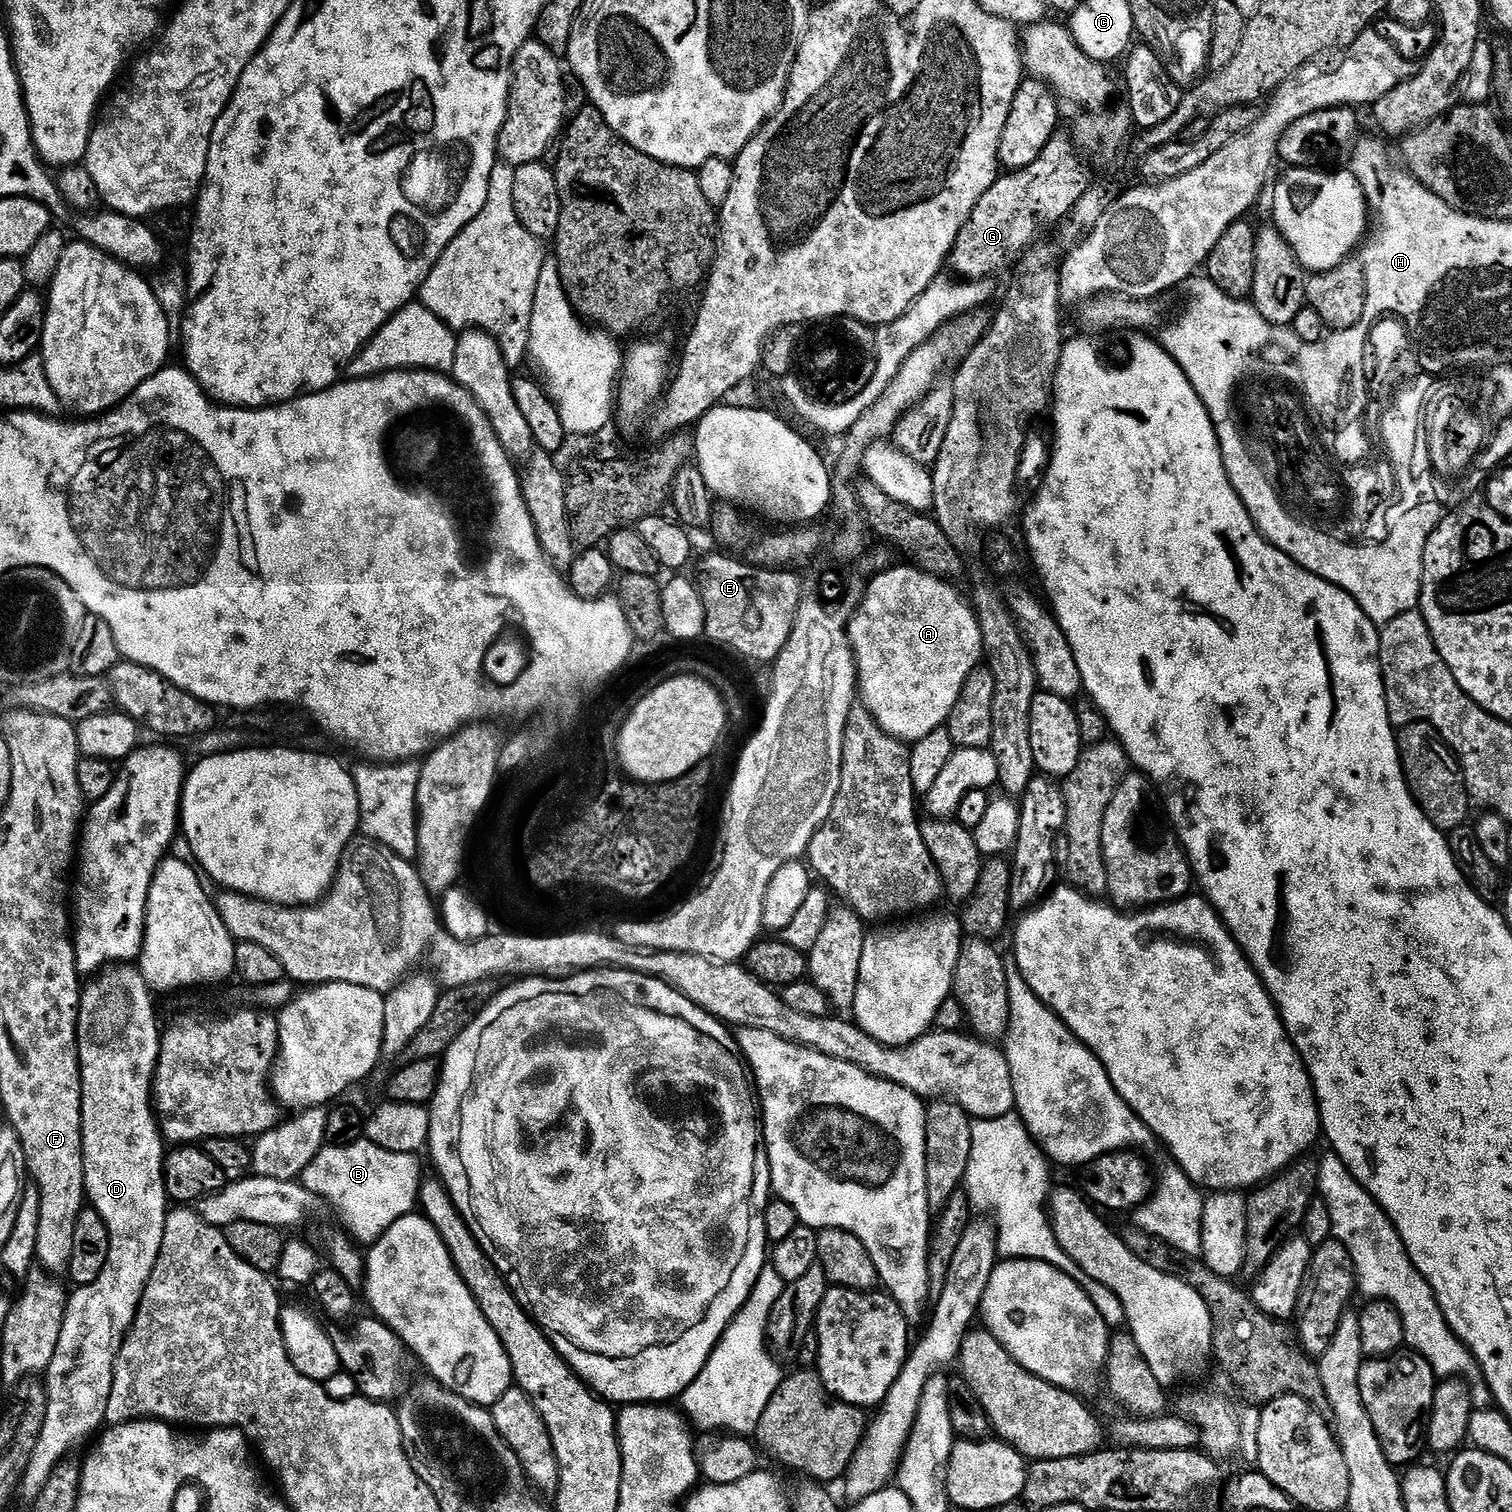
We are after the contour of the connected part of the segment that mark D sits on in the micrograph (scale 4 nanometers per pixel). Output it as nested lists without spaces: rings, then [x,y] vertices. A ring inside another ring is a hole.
[[[112,966],[83,985],[80,993],[80,1013],[78,1014],[78,1058],[80,1059],[80,1077],[82,1078],[82,1150],[84,1151],[84,1195],[87,1203],[100,1215],[100,1221],[108,1236],[138,1236],[138,1244],[146,1244],[146,1250],[161,1250],[162,1238],[166,1230],[166,1218],[170,1211],[170,1201],[164,1181],[164,1161],[166,1142],[156,1123],[156,1114],[152,1103],[152,1079],[156,1073],[156,1063],[160,1057],[161,1025],[156,1025],[156,1008],[152,1005],[154,993],[142,978],[139,967]]]

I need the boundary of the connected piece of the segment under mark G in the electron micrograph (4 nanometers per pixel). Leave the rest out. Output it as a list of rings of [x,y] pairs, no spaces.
[[[1008,172],[996,179],[990,190],[978,198],[978,206],[974,206],[954,242],[950,268],[952,264],[956,276],[965,281],[983,281],[992,278],[999,268],[1015,265],[1033,247],[1032,239],[1038,234],[1032,212],[1036,212],[1036,180],[1032,180],[1032,176]]]

